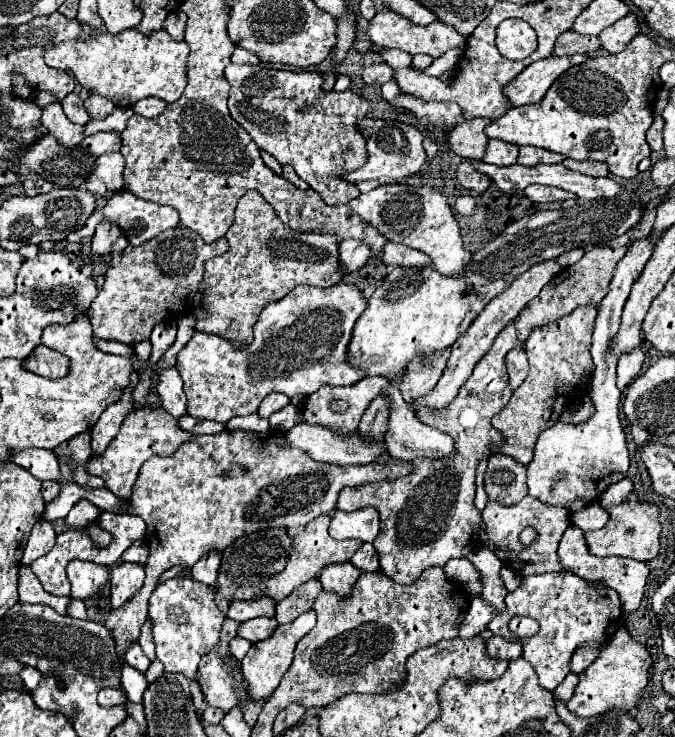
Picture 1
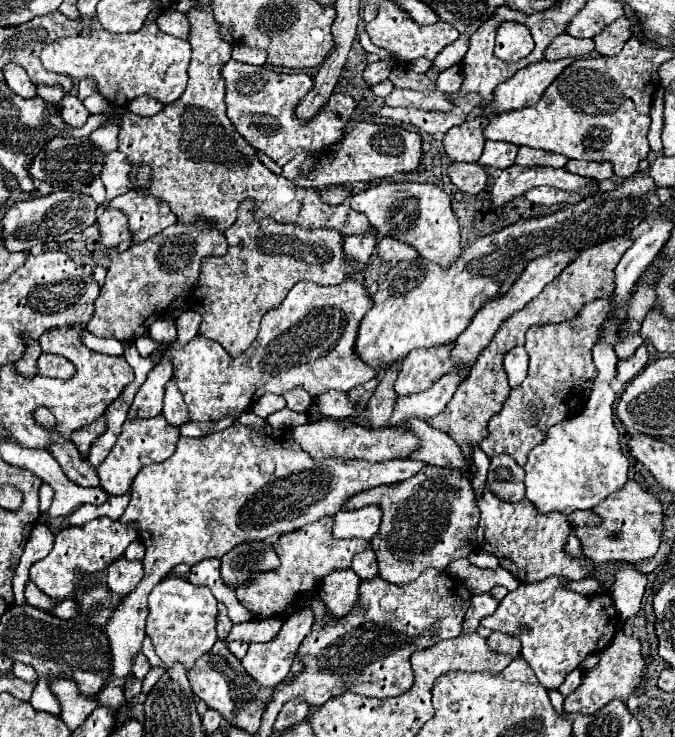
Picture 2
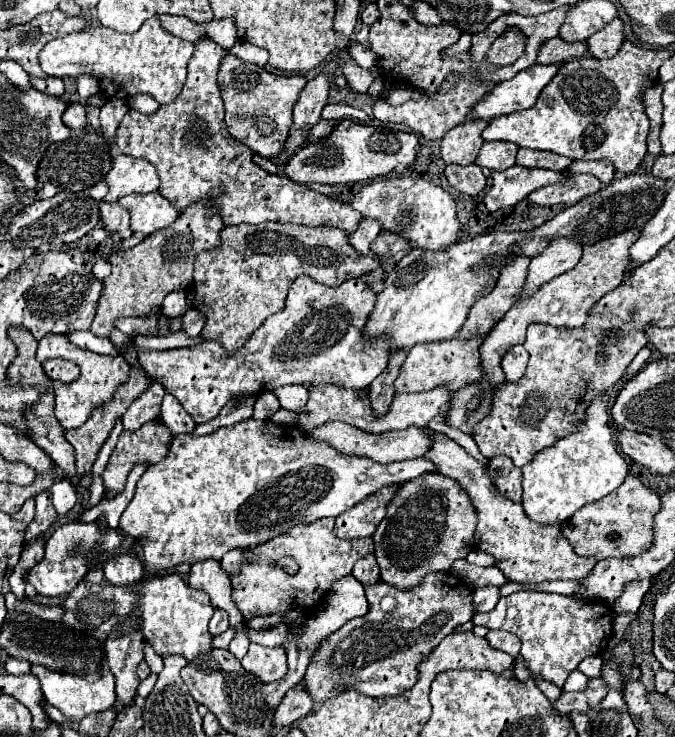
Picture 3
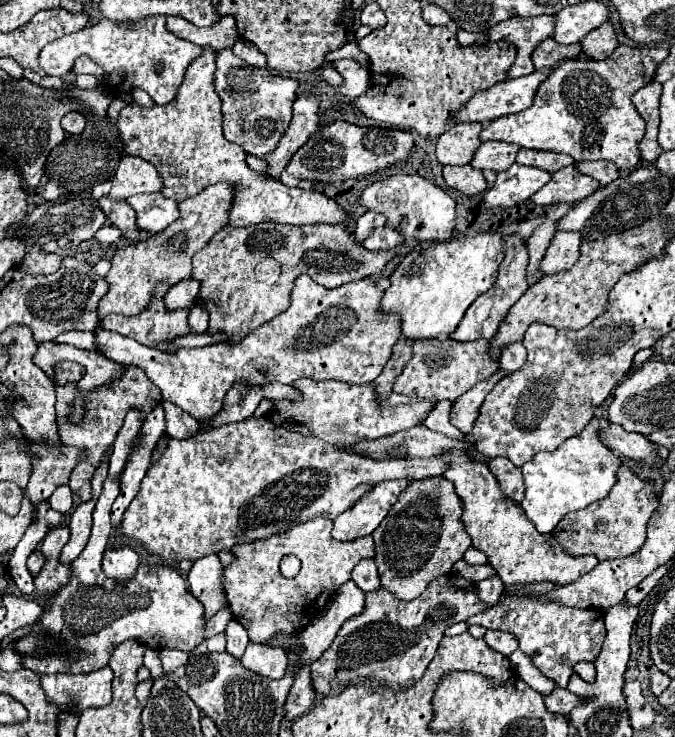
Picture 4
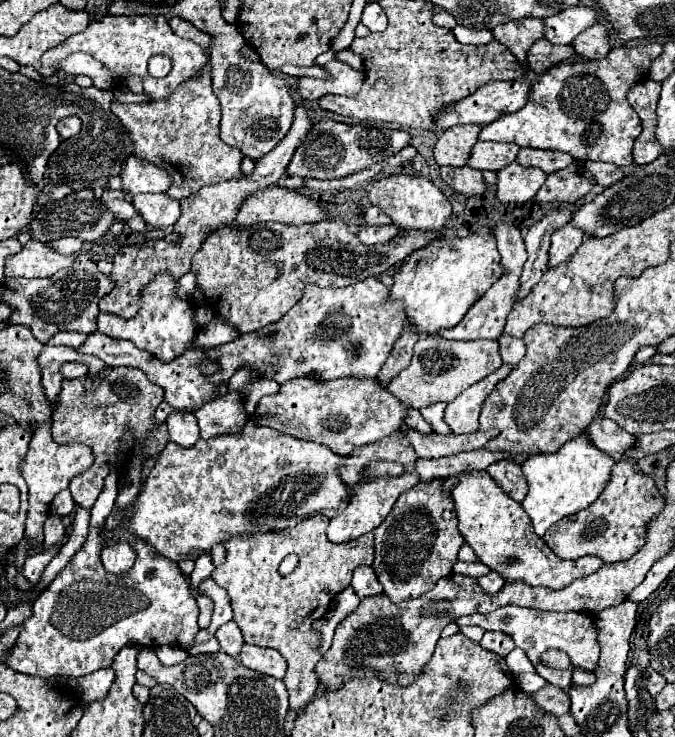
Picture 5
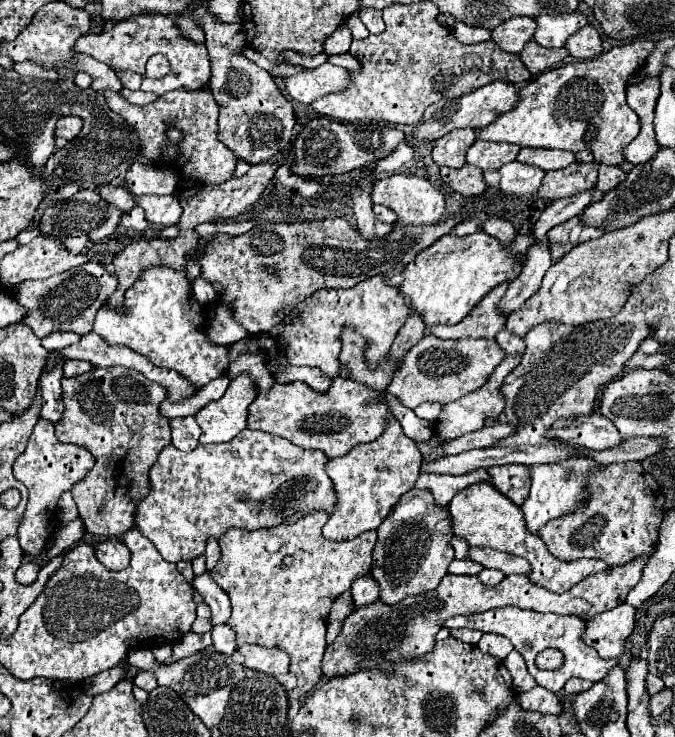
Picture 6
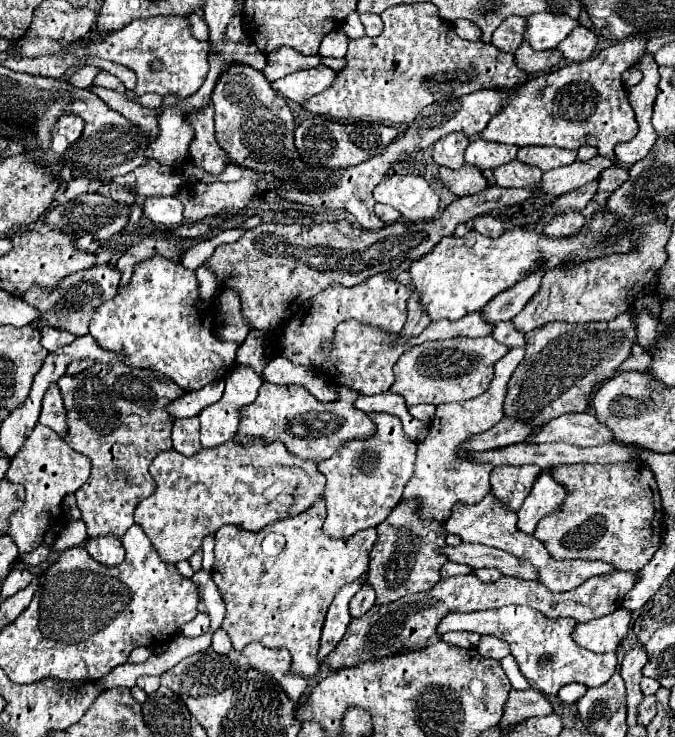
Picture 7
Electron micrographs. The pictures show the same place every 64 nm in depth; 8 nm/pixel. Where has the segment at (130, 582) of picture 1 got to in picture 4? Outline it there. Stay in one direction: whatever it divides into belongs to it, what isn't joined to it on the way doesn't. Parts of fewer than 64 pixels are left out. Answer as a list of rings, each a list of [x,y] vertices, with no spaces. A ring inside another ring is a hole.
[[[130,546],[106,550],[104,560],[102,560],[102,568],[104,568],[106,576],[110,576],[110,578],[128,580],[134,576],[134,572],[138,568],[138,554]]]

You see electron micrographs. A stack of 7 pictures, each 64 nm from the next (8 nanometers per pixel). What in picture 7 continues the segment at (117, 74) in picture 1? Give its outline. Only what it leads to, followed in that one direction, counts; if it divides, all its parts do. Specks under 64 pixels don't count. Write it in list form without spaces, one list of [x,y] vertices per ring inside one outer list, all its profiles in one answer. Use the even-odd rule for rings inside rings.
[[[152,16],[146,20],[134,20],[122,30],[110,34],[108,38],[86,44],[88,54],[112,60],[116,64],[128,66],[138,76],[136,94],[144,96],[146,92],[154,92],[160,96],[174,94],[178,98],[188,98],[198,92],[208,74],[208,42],[200,42],[190,32],[188,16]],[[160,60],[160,68],[154,70],[152,64]]]

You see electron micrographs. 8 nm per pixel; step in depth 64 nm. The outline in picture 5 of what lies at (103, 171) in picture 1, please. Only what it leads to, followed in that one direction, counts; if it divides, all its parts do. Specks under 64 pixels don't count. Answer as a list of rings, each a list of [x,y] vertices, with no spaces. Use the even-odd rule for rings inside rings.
[[[136,156],[128,158],[120,178],[124,182],[122,190],[132,196],[140,192],[166,192],[172,184],[172,176],[168,176],[168,172],[154,166],[152,162],[144,164],[144,160]]]

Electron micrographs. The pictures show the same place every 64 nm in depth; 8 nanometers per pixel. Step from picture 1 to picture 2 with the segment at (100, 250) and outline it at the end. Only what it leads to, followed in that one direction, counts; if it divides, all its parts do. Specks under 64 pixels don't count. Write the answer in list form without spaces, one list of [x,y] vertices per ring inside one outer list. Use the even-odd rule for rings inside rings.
[[[104,206],[96,224],[102,232],[100,244],[106,248],[114,248],[114,246],[122,244],[124,240],[130,240],[128,218],[120,210],[112,210],[112,208]]]

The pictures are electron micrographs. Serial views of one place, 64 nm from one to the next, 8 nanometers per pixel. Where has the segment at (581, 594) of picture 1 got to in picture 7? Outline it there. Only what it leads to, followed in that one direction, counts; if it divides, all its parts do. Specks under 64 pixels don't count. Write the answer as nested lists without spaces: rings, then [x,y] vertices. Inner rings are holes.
[[[504,606],[498,610],[484,610],[472,614],[448,614],[436,628],[438,634],[446,634],[452,630],[476,632],[476,634],[490,634],[510,644],[510,654],[514,656],[520,672],[532,684],[532,688],[556,696],[558,690],[570,682],[584,684],[586,688],[602,686],[614,672],[616,672],[616,654],[596,654],[590,650],[580,648],[572,640],[572,630],[576,622],[568,618],[548,620],[540,612],[524,606]],[[548,658],[548,664],[542,666],[540,660]]]

